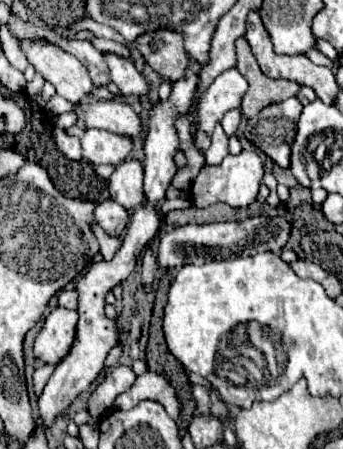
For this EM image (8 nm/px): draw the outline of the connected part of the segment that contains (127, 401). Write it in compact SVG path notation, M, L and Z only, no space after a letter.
M146 371L144 375L140 375L126 393L118 395L114 401L114 407L116 409L132 409L138 401L144 401L144 399L162 403L164 409L170 413L170 417L176 419L178 428L182 427L182 420L179 416L180 403L176 399L174 387L162 375L152 373L152 371Z

